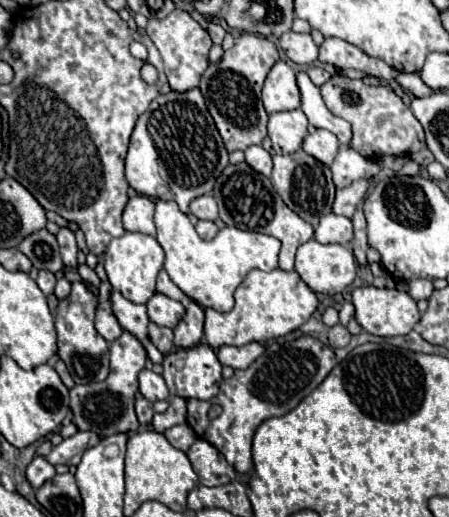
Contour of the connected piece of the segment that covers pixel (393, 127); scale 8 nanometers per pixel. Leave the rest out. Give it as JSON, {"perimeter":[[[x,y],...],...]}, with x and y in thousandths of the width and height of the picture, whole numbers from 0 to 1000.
{"perimeter":[[[746,145],[715,168],[715,184],[733,215],[764,226],[786,246],[782,284],[817,308],[849,308],[857,300],[920,300],[947,284],[947,257],[915,211],[880,184],[871,168],[817,164],[804,153],[773,153]]]}

